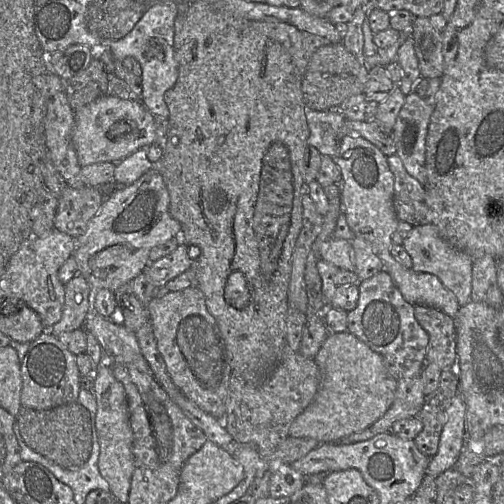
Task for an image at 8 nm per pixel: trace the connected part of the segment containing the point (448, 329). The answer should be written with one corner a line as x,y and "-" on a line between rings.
415,305
415,318
429,335
426,364
434,364
441,371
455,369
457,364
457,329
455,317
434,307

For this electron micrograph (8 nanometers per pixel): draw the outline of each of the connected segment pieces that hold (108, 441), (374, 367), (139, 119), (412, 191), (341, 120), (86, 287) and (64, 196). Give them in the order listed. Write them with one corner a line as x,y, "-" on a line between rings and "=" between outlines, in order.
86,332
86,337
85,354
89,355
96,366
93,394
97,402
94,425
100,445
98,468
101,476
108,482
109,491
114,499
117,502
127,503
134,472
133,432
129,422
127,396
123,385
115,378
111,362
107,359
97,338
90,332
=
348,331
330,332
315,360
320,370
320,386
313,401
296,417
290,426
290,437
313,438
319,443
340,442
373,425
388,411
393,403
397,379
389,373
382,355
372,350
352,333
=
106,94
74,111
72,143
81,167
101,162
117,163
157,142
160,141
155,116
138,99
=
397,154
387,157
387,162
394,176
393,206
398,220
413,227
432,223
424,186
406,171
=
306,107
309,127
308,145
315,147
322,156
334,158
338,153
337,132
346,121
340,110
317,111
=
80,274
64,284
65,300
61,319
49,330
55,336
84,328
92,312
95,291
=
68,186
59,196
54,228
73,238
79,237
99,212
105,198
97,187

